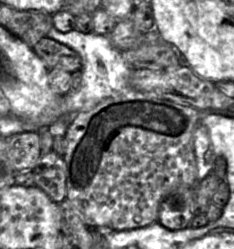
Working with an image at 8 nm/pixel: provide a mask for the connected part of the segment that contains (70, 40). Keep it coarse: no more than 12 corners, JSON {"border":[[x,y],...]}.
{"border":[[53,27],[46,37],[77,51],[82,84],[61,99],[65,135],[74,114],[129,88],[134,69],[109,36]]}

